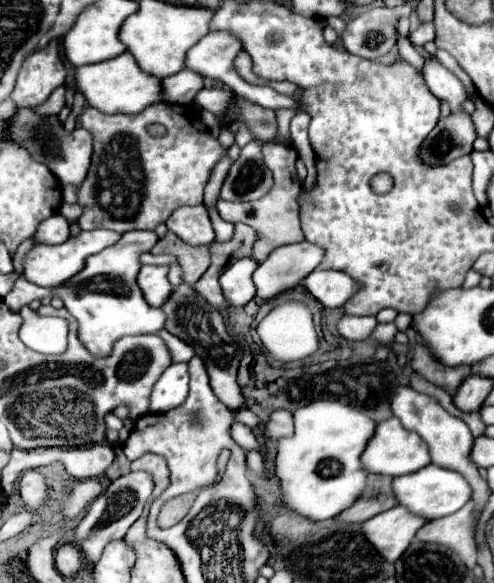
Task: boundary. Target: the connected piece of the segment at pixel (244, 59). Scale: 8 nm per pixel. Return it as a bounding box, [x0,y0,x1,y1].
[235,52,263,84]

